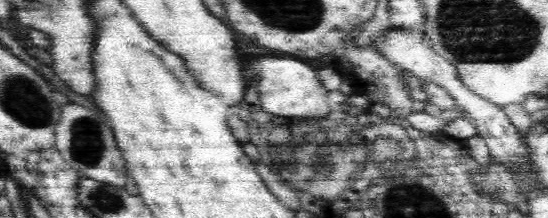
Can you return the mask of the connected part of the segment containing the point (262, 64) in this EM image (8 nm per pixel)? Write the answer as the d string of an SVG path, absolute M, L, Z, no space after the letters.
M261 57L255 61L247 61L247 72L253 71L256 88L263 111L288 118L321 118L333 109L329 101L328 91L317 79L318 73L309 65L301 63L293 57Z

